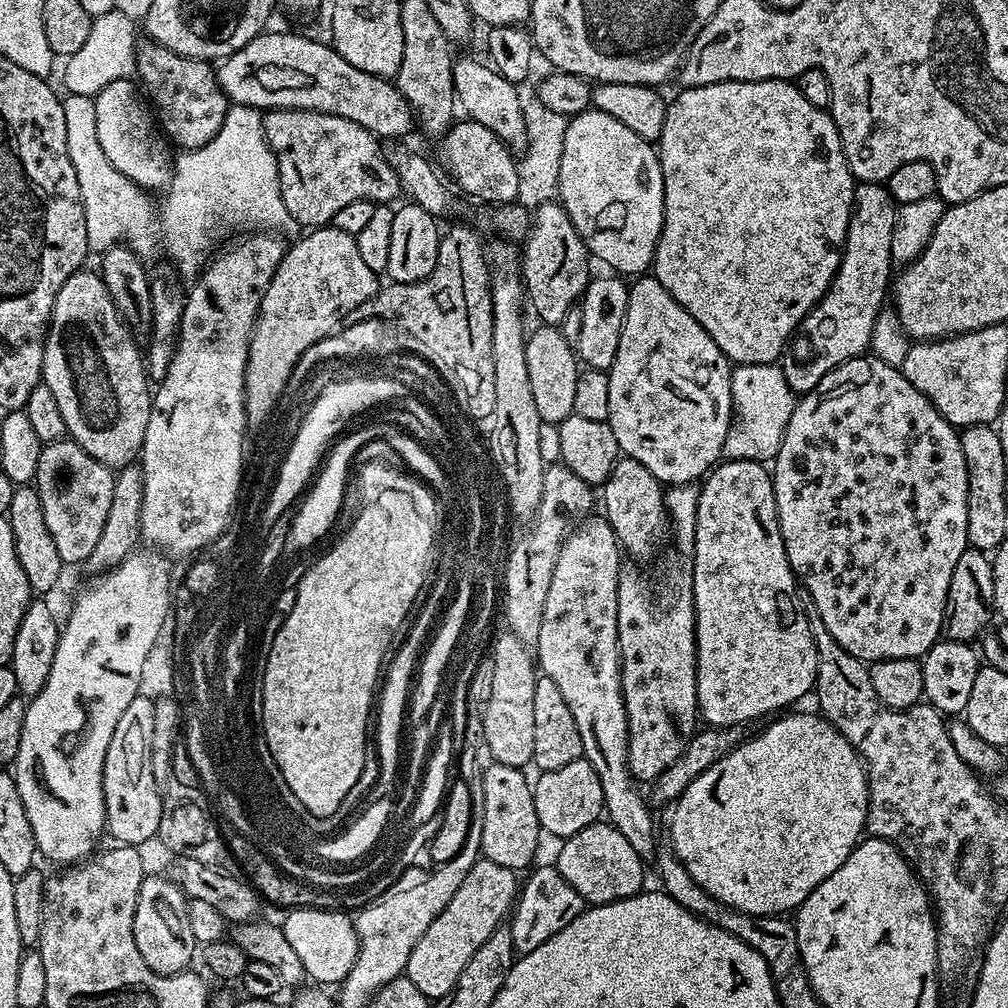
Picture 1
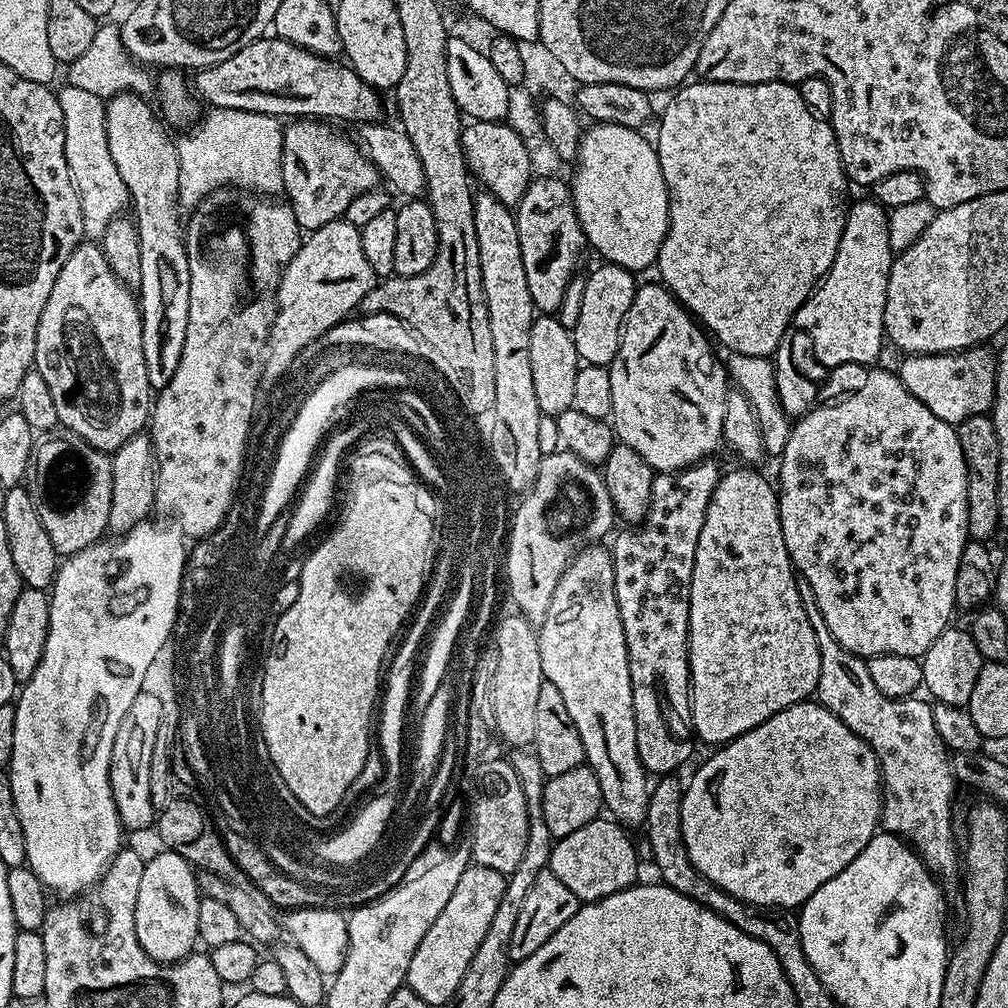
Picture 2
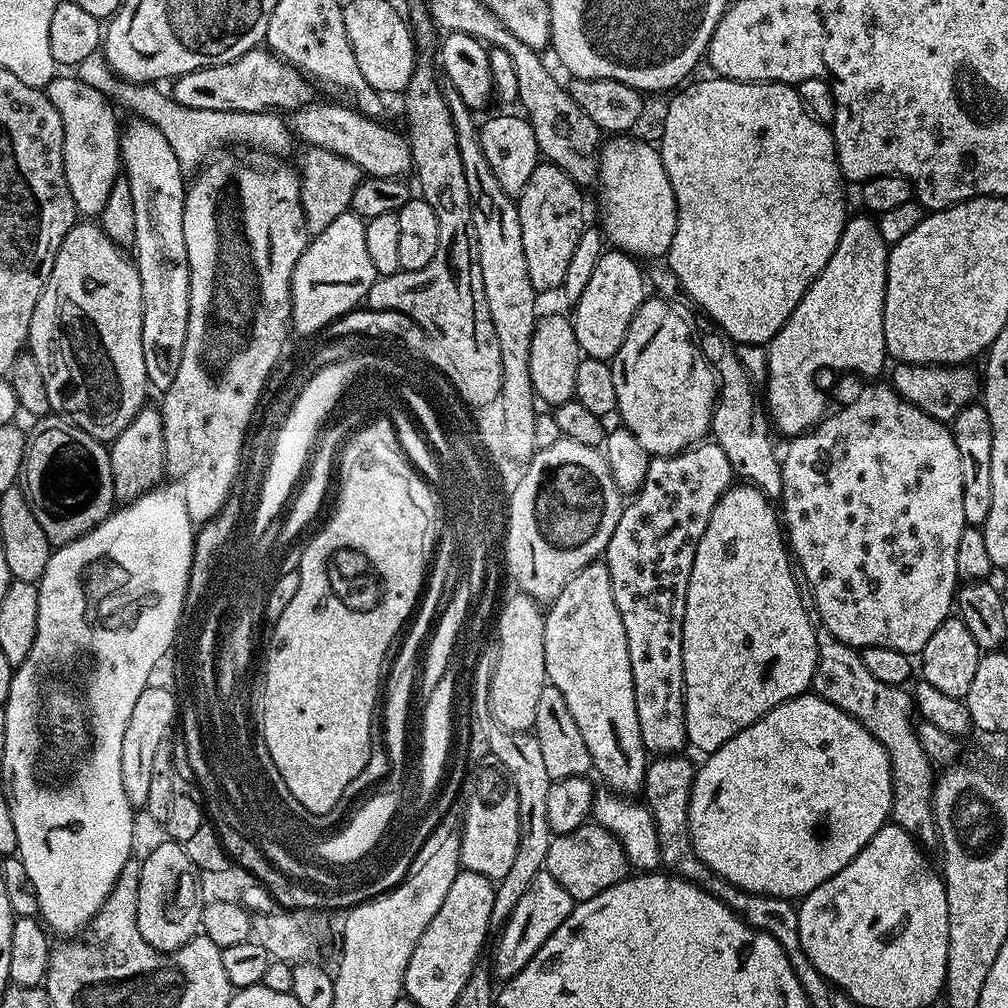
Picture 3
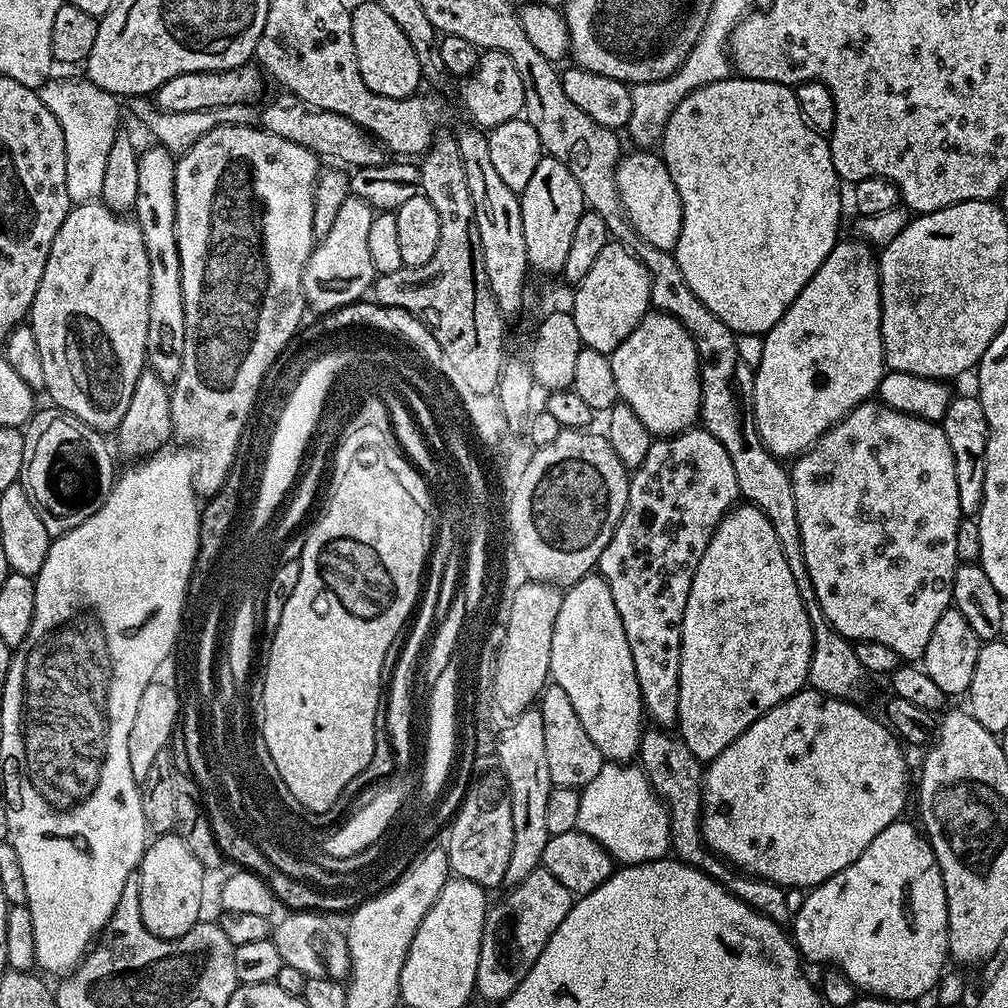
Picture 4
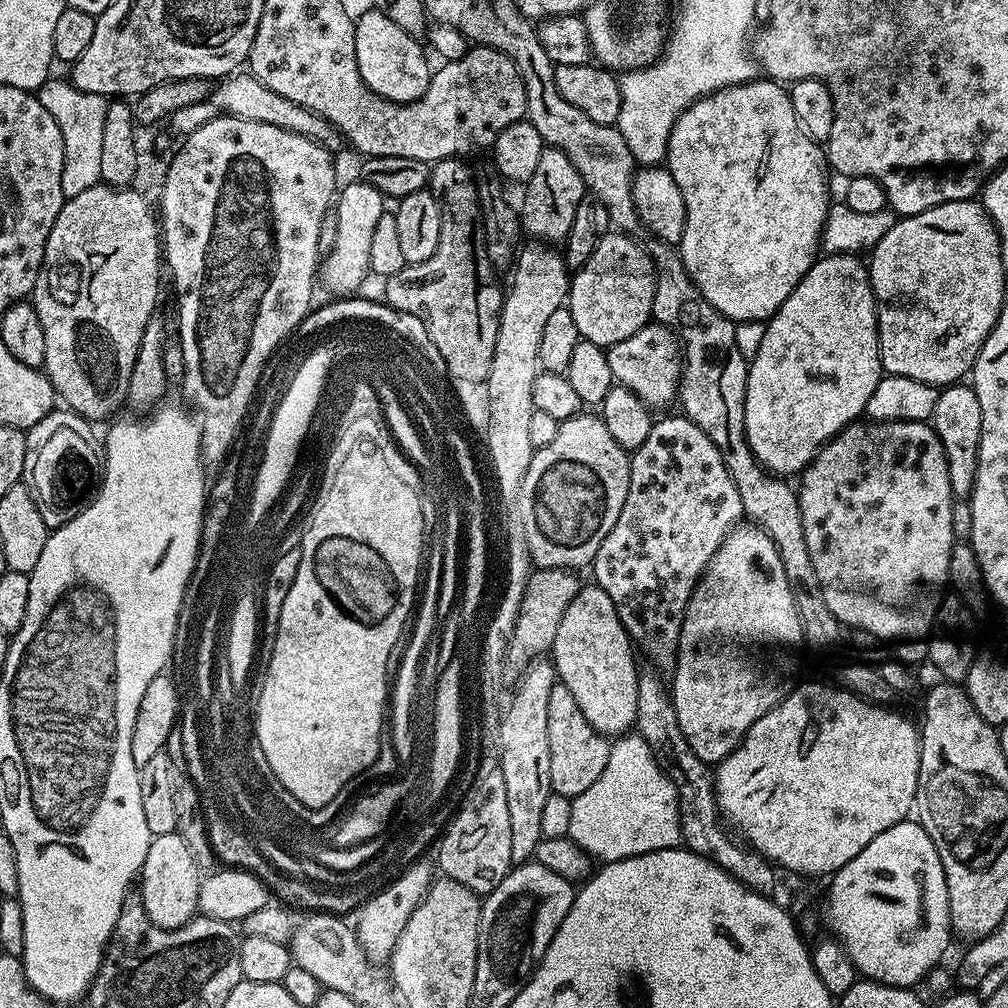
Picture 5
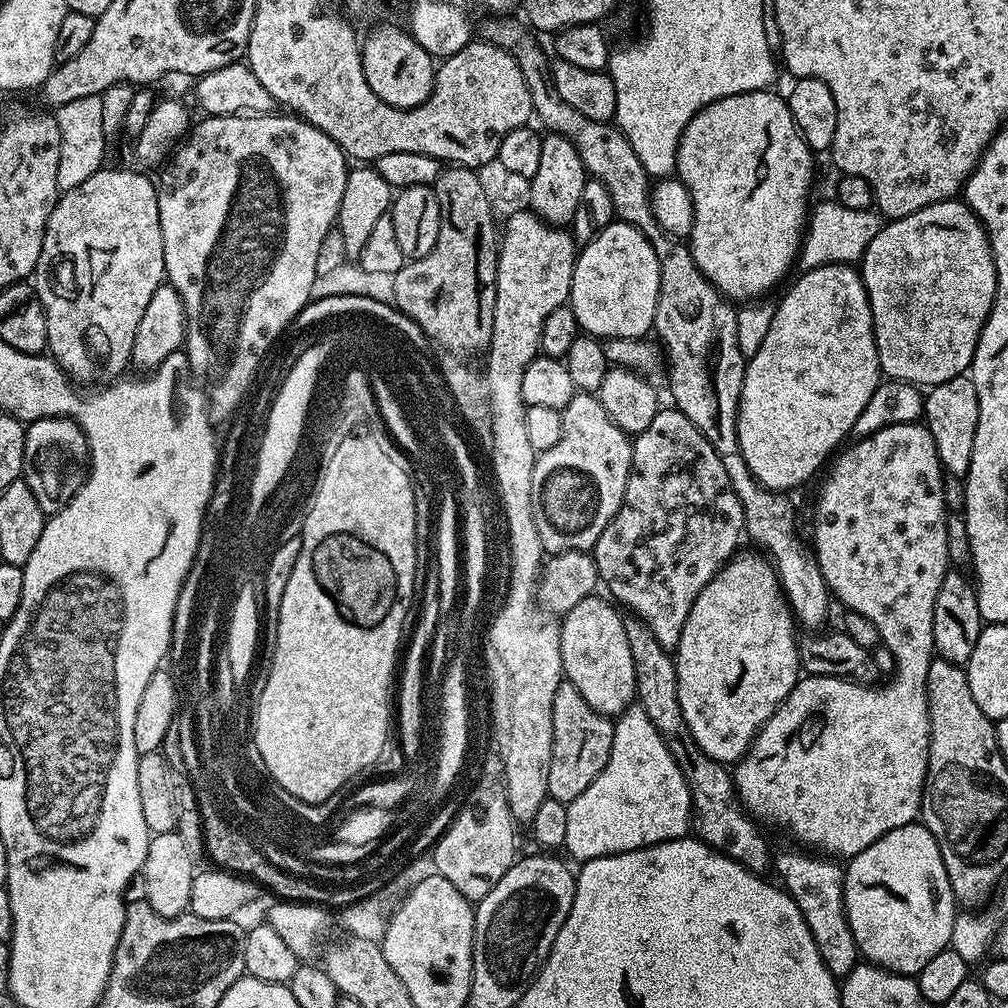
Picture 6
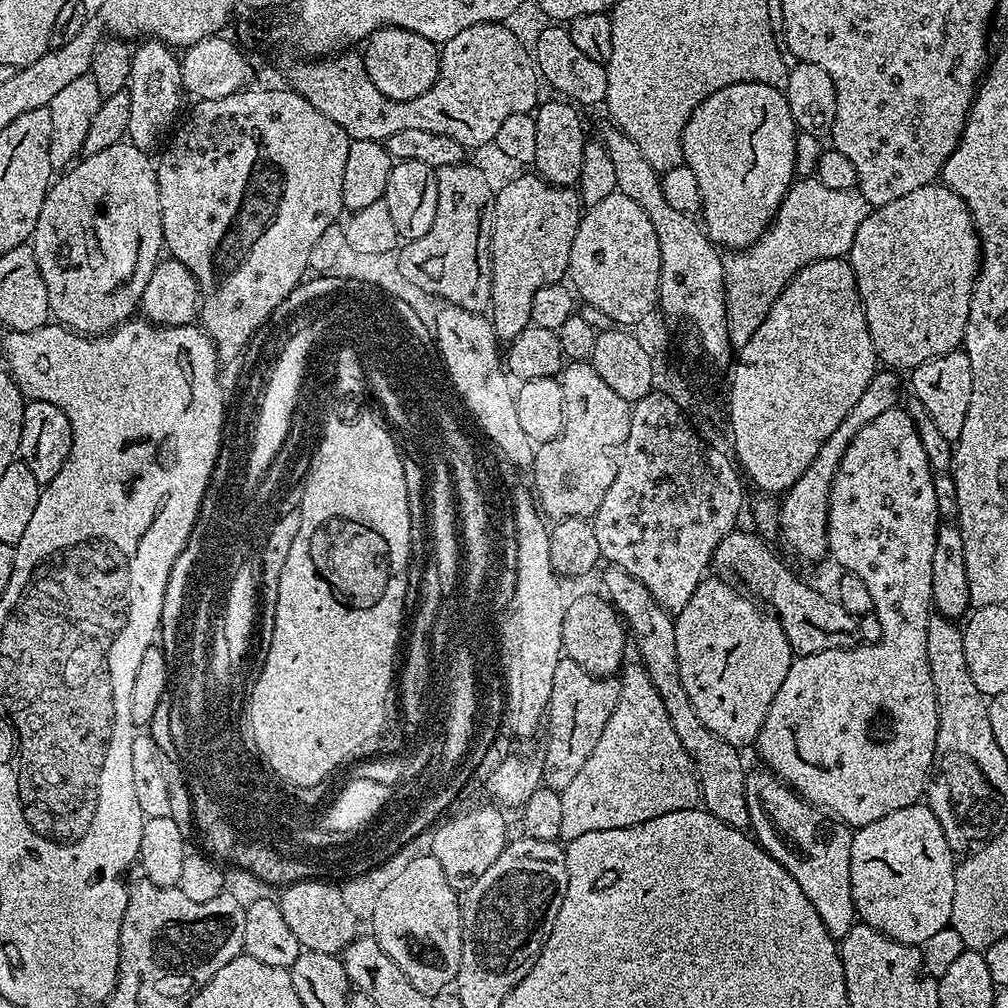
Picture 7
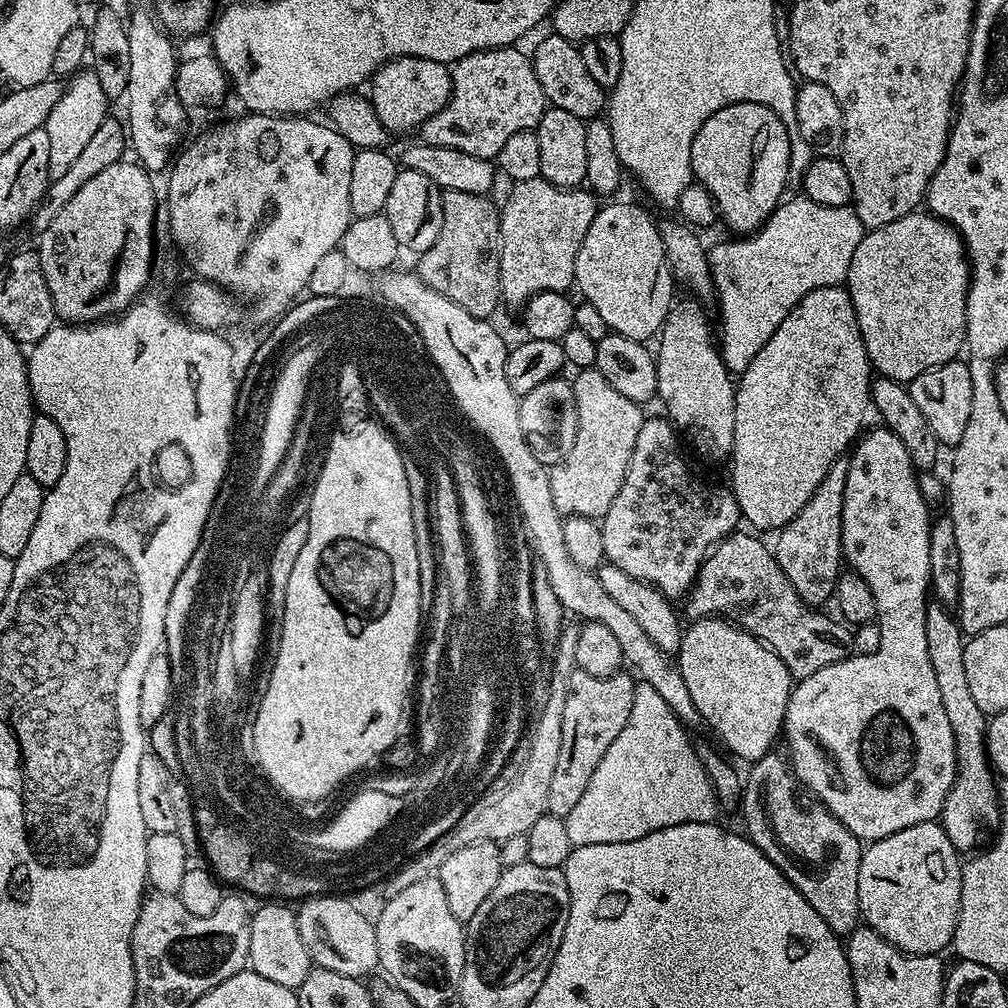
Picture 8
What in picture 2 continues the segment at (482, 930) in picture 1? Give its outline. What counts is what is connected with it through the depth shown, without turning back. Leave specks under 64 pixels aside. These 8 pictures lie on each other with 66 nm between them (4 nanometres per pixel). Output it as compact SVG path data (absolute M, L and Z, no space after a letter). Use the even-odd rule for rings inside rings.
M475 862L469 864L468 869L464 871L450 902L446 902L446 907L443 908L442 914L438 914L434 926L430 926L422 942L418 942L414 958L410 958L406 984L414 990L414 994L418 994L418 998L422 998L422 1002L426 1002L429 1006L443 1006L458 990L458 982L462 982L462 974L466 974L466 966L470 966L470 958L474 958L482 938L486 938L486 930L498 910L498 902L502 902L505 879L505 873L490 870L490 866L482 866Z

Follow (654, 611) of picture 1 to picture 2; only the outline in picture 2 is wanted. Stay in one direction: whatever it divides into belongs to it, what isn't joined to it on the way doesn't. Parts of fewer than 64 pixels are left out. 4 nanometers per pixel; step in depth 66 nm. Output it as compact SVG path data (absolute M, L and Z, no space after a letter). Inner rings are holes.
M705 458L678 469L676 472L656 472L652 477L650 490L650 506L643 520L635 526L628 526L625 532L615 533L616 541L610 544L612 565L614 566L614 590L618 598L618 610L622 618L622 630L626 634L626 654L630 666L630 686L634 698L634 722L636 723L636 737L638 738L638 758L642 762L644 771L649 774L672 774L692 756L694 733L692 731L692 693L688 678L688 619L690 618L690 586L692 585L692 571L694 558L698 550L698 534L702 534L702 522L706 522L706 506L710 502L710 494L714 494L714 486L718 486L722 475L722 468L715 464L714 459Z

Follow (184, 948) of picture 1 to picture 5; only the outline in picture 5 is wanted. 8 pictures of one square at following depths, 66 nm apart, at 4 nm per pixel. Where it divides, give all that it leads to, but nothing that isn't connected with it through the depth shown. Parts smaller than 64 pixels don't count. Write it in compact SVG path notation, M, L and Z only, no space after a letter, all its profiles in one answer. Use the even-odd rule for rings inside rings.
M178 831L152 838L150 850L146 850L146 862L140 868L138 899L154 926L177 928L197 915L202 872L192 852L195 852L193 845Z

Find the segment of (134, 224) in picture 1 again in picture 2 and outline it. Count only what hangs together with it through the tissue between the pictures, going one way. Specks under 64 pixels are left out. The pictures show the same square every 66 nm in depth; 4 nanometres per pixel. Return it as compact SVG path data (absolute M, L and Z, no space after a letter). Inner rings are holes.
M63 85L57 91L62 108L63 128L66 134L66 160L70 166L72 180L82 202L84 234L89 241L96 242L104 235L110 222L129 207L128 188L116 168L108 150L105 132L105 99L81 88ZM212 108L203 113L191 132L179 137L184 141L184 195L179 203L185 209L195 209L211 192L225 186L239 186L268 198L283 193L284 128L277 117L250 110Z

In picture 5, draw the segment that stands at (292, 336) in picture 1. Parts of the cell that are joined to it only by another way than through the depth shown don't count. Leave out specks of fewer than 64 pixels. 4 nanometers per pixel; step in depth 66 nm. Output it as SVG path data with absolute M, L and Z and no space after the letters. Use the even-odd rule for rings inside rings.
M356 178L353 184L348 184L345 188L343 185L339 189L334 200L334 211L336 231L319 265L318 280L321 285L324 283L330 291L336 292L332 294L345 298L351 297L357 291L355 288L364 279L369 279L370 245L372 245L374 229L378 226L378 218L382 218L382 214L386 211L386 197L378 190L374 190L374 186L367 184L363 178Z

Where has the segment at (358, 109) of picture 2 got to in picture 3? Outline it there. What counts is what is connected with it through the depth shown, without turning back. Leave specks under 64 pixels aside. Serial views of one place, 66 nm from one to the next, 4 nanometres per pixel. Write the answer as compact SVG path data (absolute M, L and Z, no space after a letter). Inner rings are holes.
M258 46L226 64L206 66L175 77L170 84L170 95L177 104L190 110L223 112L293 112L313 101L312 92L313 85L303 73Z

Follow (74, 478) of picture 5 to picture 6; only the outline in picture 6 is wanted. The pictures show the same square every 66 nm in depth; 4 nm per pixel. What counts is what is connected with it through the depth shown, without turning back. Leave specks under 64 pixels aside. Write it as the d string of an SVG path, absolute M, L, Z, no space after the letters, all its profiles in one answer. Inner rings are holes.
M55 414L45 415L27 425L24 433L24 470L22 479L34 490L38 506L45 514L60 512L78 494L90 471L88 440L75 420Z

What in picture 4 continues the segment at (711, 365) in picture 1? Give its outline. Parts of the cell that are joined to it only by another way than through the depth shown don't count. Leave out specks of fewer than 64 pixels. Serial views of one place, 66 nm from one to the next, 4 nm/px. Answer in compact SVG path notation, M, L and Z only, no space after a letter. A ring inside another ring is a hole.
M649 311L642 322L609 355L620 400L628 404L639 421L655 437L684 432L699 419L701 402L700 362L693 338L677 319L666 312Z

